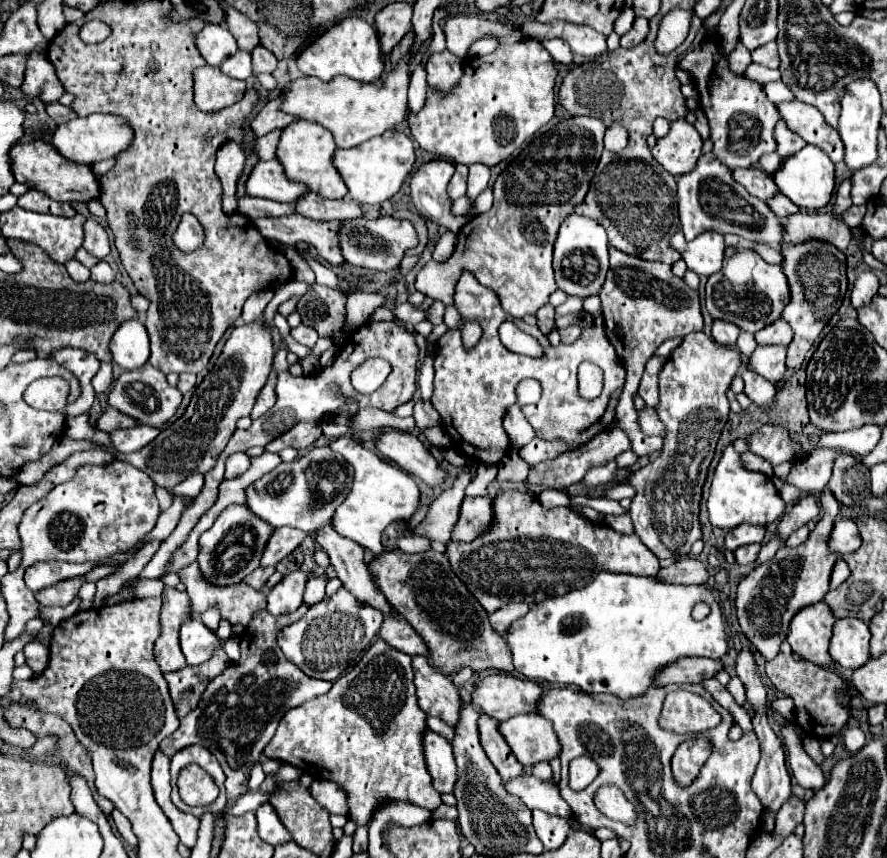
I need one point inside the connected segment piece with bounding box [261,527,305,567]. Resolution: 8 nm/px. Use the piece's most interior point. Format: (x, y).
(283, 540)

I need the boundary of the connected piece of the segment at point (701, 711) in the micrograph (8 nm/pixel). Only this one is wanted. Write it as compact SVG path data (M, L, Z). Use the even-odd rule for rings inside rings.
M673 691L665 697L659 725L671 733L703 733L721 723L721 715L699 695Z

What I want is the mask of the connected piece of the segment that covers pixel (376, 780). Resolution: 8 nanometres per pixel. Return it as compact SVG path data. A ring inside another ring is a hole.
M375 641L353 669L335 681L327 697L307 701L307 705L289 709L283 715L275 737L265 747L265 755L269 759L291 763L313 779L329 779L341 785L349 795L349 817L357 821L357 825L365 825L369 823L371 813L385 801L413 801L427 811L435 811L441 805L441 795L433 789L431 775L423 761L419 741L419 737L423 737L423 729L425 713L419 709L415 697L411 657L383 645L383 641Z

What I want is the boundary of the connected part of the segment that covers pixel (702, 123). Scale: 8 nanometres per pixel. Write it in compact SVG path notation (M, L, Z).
M695 109L695 117L697 117L697 121L695 121L695 129L699 131L699 135L701 135L701 139L703 141L707 141L709 139L709 123L707 123L707 117L705 117L705 113L701 111L701 109Z

